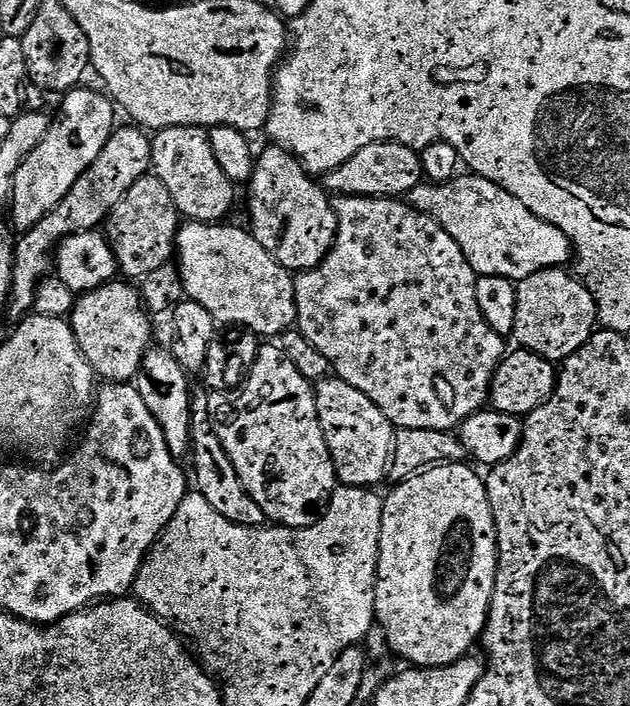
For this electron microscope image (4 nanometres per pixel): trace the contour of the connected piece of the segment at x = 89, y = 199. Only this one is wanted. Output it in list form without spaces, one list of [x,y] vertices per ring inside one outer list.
[[[139,126],[128,127],[132,128],[117,127],[113,131],[111,138],[106,142],[106,146],[102,146],[102,154],[98,154],[98,158],[94,158],[94,162],[85,170],[82,178],[78,178],[78,182],[74,182],[74,186],[70,186],[70,194],[66,194],[66,198],[62,198],[62,202],[54,211],[43,216],[34,227],[27,229],[17,239],[16,253],[14,254],[14,278],[12,279],[12,289],[8,299],[7,319],[9,321],[19,322],[32,312],[34,294],[38,290],[38,286],[44,281],[45,276],[53,271],[56,245],[70,234],[99,229],[107,221],[108,215],[114,210],[114,206],[118,206],[118,202],[122,202],[122,198],[126,198],[130,186],[134,186],[134,182],[138,182],[144,176],[149,175],[152,167],[152,136]]]

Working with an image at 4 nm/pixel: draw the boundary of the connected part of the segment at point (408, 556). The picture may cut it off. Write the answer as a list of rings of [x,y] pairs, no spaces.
[[[461,462],[458,464],[437,464],[435,468],[427,468],[425,472],[419,472],[416,476],[410,477],[409,480],[404,480],[401,484],[395,485],[391,490],[392,493],[387,493],[384,496],[384,517],[382,518],[382,534],[380,535],[380,557],[378,558],[378,566],[376,567],[376,620],[384,627],[384,632],[388,635],[388,644],[401,656],[402,659],[408,660],[409,665],[418,668],[444,668],[447,664],[452,664],[455,660],[462,660],[465,656],[469,655],[473,651],[472,648],[477,647],[478,641],[483,637],[484,627],[488,621],[488,611],[490,610],[490,602],[492,601],[492,595],[494,594],[494,586],[496,585],[496,570],[498,567],[498,557],[496,554],[496,523],[494,522],[494,514],[492,513],[492,507],[490,506],[490,498],[488,497],[488,485],[475,472],[475,467],[467,468],[467,463]]]

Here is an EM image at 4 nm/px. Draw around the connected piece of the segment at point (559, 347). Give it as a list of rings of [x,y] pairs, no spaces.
[[[546,268],[516,284],[518,310],[514,314],[512,336],[525,352],[533,352],[553,362],[562,362],[580,349],[598,328],[596,299],[583,279],[575,280],[560,268]]]

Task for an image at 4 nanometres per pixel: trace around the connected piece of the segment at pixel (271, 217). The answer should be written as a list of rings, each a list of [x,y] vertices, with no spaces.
[[[287,147],[268,148],[257,155],[254,174],[247,185],[248,208],[252,211],[250,231],[256,241],[276,259],[281,268],[293,274],[317,268],[328,257],[328,252],[336,244],[336,210],[329,193],[319,183],[316,184],[307,168],[288,151]]]

